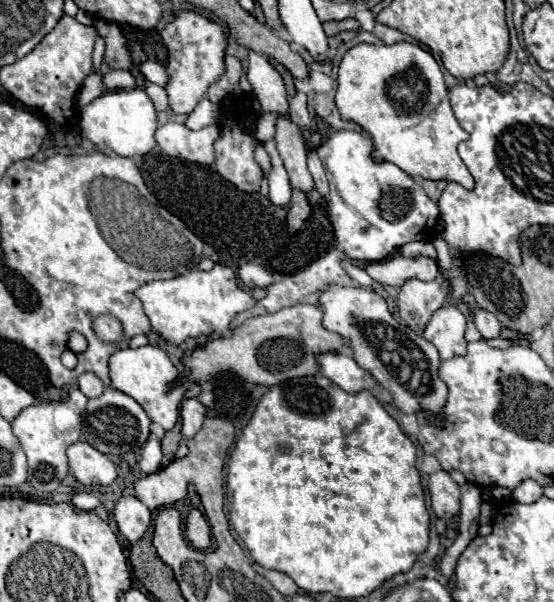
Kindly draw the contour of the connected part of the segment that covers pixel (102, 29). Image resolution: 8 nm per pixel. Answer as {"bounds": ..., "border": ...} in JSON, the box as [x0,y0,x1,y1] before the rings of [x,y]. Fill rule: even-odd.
{"bounds":[94,19,130,69],"border":[[[94,19],[94,27],[106,43],[104,63],[110,69],[130,69],[130,55],[126,51],[126,39],[120,33],[120,27],[104,19]]]}

